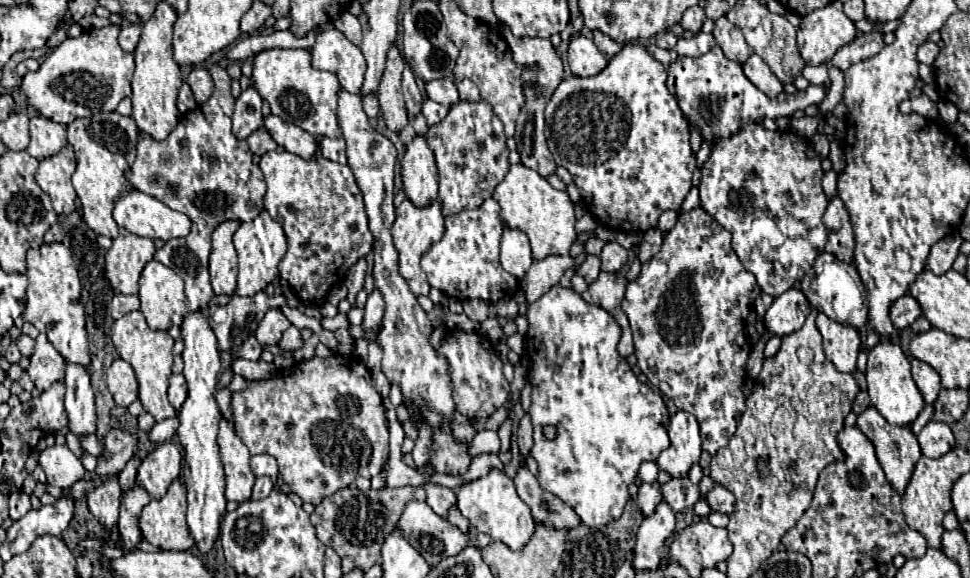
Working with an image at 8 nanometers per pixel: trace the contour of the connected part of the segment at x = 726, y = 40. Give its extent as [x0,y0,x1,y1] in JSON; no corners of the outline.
[713,17,753,65]

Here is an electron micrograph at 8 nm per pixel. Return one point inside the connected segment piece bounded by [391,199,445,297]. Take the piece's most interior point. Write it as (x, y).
(415, 229)

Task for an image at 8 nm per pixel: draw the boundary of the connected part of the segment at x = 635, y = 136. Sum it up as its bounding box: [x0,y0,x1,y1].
[545,45,695,233]

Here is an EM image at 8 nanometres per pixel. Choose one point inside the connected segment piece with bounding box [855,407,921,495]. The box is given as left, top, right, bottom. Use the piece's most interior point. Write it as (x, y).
(897, 450)

